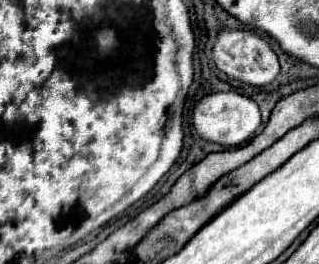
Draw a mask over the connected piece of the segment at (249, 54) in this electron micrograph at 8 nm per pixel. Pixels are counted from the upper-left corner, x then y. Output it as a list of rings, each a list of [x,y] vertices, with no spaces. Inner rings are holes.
[[[222,28],[218,32],[216,42],[212,46],[212,60],[220,72],[224,72],[230,78],[236,78],[244,84],[250,84],[250,86],[268,86],[280,72],[278,56],[270,48],[270,44],[256,32],[240,30],[240,28]]]

